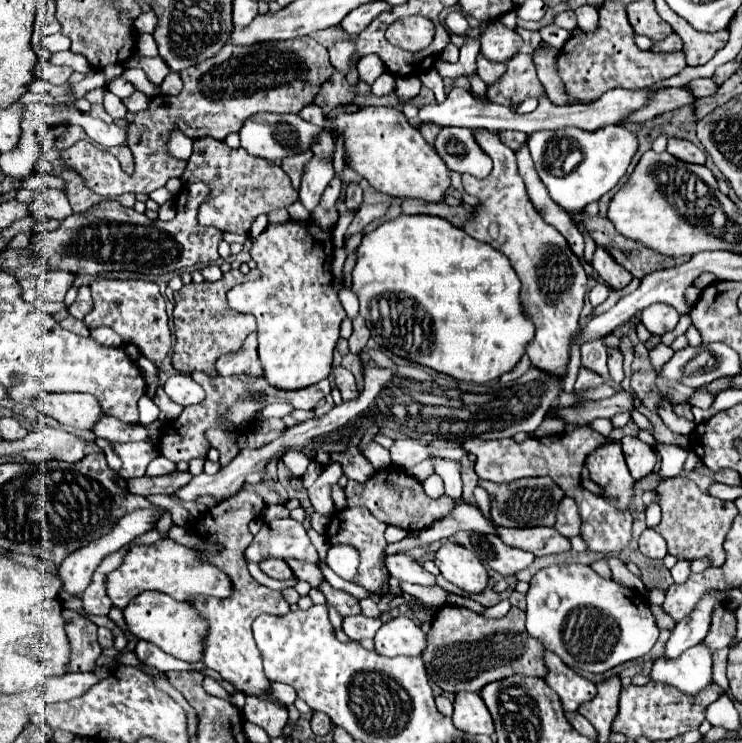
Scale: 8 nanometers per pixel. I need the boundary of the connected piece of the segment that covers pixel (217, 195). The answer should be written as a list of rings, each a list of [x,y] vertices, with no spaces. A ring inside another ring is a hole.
[[[214,138],[194,140],[194,150],[182,174],[182,182],[206,182],[210,186],[210,194],[198,210],[198,222],[222,232],[246,234],[258,214],[288,208],[298,200],[298,192],[292,188],[290,178],[278,164],[250,156],[244,148],[232,150]]]

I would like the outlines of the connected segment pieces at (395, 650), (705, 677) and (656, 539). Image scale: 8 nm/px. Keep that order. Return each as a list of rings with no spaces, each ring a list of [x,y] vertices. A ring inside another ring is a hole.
[[[396,616],[386,622],[374,636],[374,650],[380,656],[420,656],[426,648],[426,634],[406,616]]]
[[[704,642],[680,654],[680,658],[656,658],[652,680],[676,686],[686,694],[696,694],[712,682],[712,652]]]
[[[650,528],[644,530],[640,536],[640,552],[648,558],[664,558],[668,554],[664,538]]]

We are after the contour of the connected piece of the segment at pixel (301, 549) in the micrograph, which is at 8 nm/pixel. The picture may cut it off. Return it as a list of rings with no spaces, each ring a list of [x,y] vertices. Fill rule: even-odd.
[[[292,518],[274,520],[272,526],[264,524],[244,554],[256,564],[264,558],[296,558],[312,564],[318,562],[318,552],[312,546],[304,526]]]

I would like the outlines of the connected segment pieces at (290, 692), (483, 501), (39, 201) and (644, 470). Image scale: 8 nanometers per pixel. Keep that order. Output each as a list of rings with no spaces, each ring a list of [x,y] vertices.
[[[274,682],[272,684],[272,694],[274,694],[274,698],[276,700],[280,700],[280,702],[284,702],[284,704],[294,704],[294,700],[296,700],[296,690],[292,688],[292,686],[288,686],[288,684],[278,684],[278,682]]]
[[[476,488],[474,498],[476,498],[476,502],[478,502],[482,514],[488,518],[488,522],[492,522],[492,520],[490,520],[490,514],[488,514],[488,510],[490,510],[490,498],[488,498],[488,494],[486,494],[482,488]]]
[[[40,190],[34,196],[34,202],[30,204],[30,212],[36,220],[58,220],[72,216],[72,206],[62,190]]]
[[[634,436],[634,438],[624,438],[622,440],[622,452],[626,456],[626,464],[628,464],[628,470],[630,470],[632,478],[642,480],[650,472],[654,472],[654,466],[656,466],[658,460],[656,460],[656,454],[654,454],[652,446],[640,442]]]

